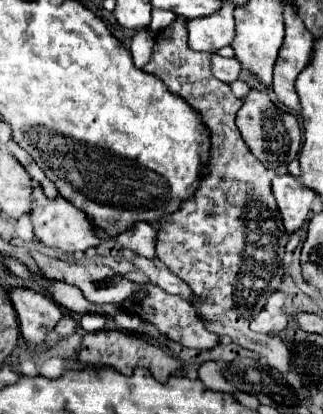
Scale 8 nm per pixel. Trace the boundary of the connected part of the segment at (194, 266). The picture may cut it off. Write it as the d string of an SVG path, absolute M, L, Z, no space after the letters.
M177 16L171 26L155 36L153 56L143 70L161 78L169 92L187 100L203 116L211 130L211 160L195 196L185 200L175 214L161 220L157 258L191 286L199 298L195 310L207 330L227 334L235 344L257 352L271 368L287 374L291 370L287 344L279 336L251 332L249 324L283 278L283 256L289 238L271 194L271 176L251 154L235 126L241 100L211 74L211 54L189 48L186 20Z

